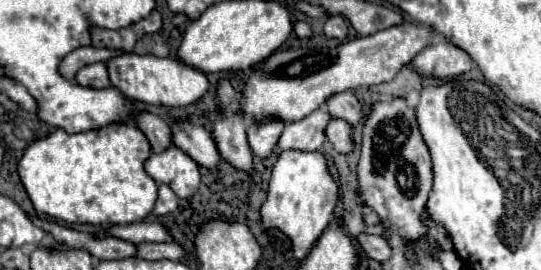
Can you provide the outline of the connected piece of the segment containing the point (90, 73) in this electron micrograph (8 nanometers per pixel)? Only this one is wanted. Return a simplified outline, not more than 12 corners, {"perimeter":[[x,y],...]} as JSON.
{"perimeter":[[92,63],[76,73],[78,85],[110,87],[106,63]]}

